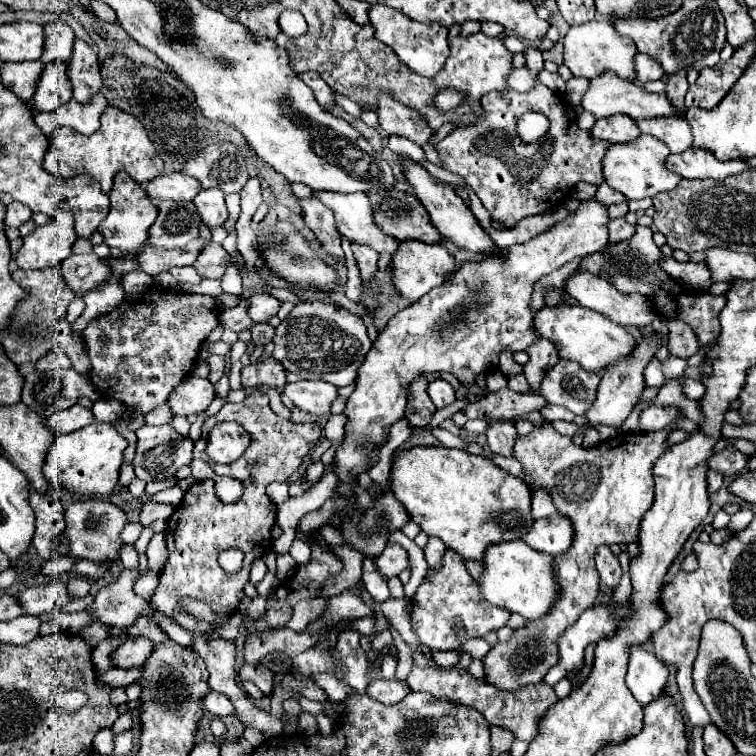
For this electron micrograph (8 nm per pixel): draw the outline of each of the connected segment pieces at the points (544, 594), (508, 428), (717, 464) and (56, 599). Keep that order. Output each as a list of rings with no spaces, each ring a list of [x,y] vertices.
[[[504,541],[490,545],[484,553],[482,575],[476,581],[480,593],[490,605],[502,607],[510,613],[518,613],[524,619],[536,619],[548,613],[552,601],[556,599],[558,585],[552,573],[552,557],[548,553],[536,553],[536,549],[528,549],[524,541]]]
[[[496,421],[490,423],[486,429],[486,439],[488,439],[488,447],[490,451],[510,457],[512,455],[512,445],[516,441],[518,433],[512,425],[512,421]]]
[[[724,449],[708,459],[708,467],[720,471],[722,475],[738,475],[744,471],[748,457],[742,455],[738,449]]]
[[[54,579],[48,585],[18,591],[18,603],[24,609],[24,613],[28,613],[28,615],[58,611],[60,607],[64,607],[70,601],[72,601],[72,597],[60,579]]]

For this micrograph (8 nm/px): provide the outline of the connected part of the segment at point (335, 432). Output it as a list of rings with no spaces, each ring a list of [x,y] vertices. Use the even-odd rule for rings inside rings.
[[[332,415],[324,425],[324,437],[330,439],[332,445],[340,445],[344,437],[344,425],[346,425],[344,415]]]

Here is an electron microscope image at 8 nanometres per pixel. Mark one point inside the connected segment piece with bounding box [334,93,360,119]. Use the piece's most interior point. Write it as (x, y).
(350, 107)

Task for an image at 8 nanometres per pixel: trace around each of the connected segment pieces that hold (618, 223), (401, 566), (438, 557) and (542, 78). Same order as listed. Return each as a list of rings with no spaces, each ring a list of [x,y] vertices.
[[[618,217],[618,219],[612,219],[608,223],[608,229],[610,229],[610,243],[618,243],[618,241],[626,241],[628,237],[634,235],[634,225],[626,223],[624,217]]]
[[[388,543],[382,555],[376,557],[376,567],[384,577],[400,575],[408,567],[408,553],[398,543]]]
[[[430,537],[428,545],[424,547],[424,557],[430,569],[440,569],[442,567],[442,557],[444,557],[446,545],[438,537]]]
[[[542,69],[542,71],[536,75],[536,81],[540,81],[542,85],[546,85],[548,89],[556,91],[558,95],[562,95],[562,93],[564,93],[564,89],[566,89],[566,83],[564,83],[564,79],[562,79],[560,75],[554,75],[554,73],[546,71],[546,69]]]

